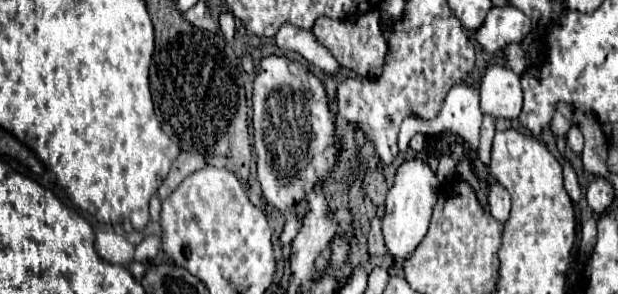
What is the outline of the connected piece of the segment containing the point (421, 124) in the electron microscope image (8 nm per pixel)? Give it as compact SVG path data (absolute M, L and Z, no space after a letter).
M454 85L448 95L446 95L446 101L442 105L442 111L436 119L430 119L430 121L422 121L422 119L414 119L414 117L408 117L404 119L402 127L400 127L400 137L398 137L398 145L400 145L400 151L406 153L406 143L412 139L412 135L416 133L440 133L444 129L456 133L466 145L468 149L472 151L474 157L478 157L478 141L480 141L480 127L482 124L483 114L480 111L479 91L471 85Z

